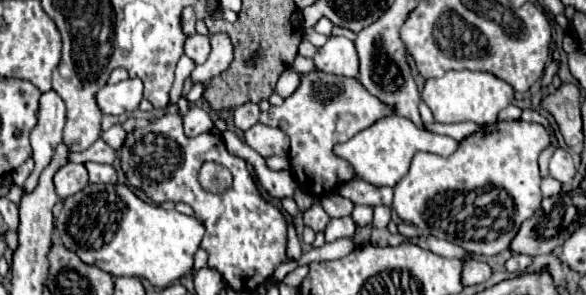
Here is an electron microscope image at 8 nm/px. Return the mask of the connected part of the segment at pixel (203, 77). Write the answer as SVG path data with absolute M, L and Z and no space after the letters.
M214 34L210 42L212 42L212 52L208 60L202 66L196 66L190 76L194 84L210 82L210 78L222 74L234 60L234 46L228 34Z

